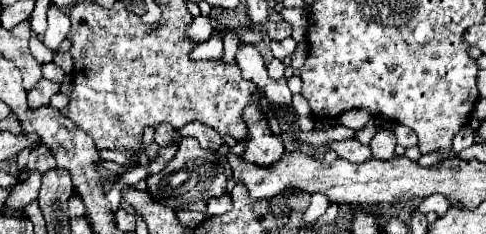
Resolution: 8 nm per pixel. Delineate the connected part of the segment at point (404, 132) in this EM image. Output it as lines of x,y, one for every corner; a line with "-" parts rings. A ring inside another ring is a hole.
396,125
396,127
394,127
394,133
396,133
396,137
398,137
398,143
400,143
402,147
414,147
414,145
418,145
416,133
414,133
410,127

